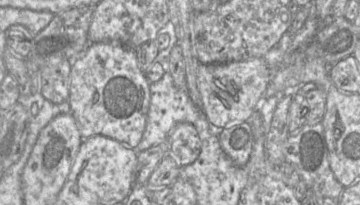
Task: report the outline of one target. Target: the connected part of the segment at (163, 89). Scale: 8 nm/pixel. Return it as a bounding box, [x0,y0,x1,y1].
[134,71,218,153]

